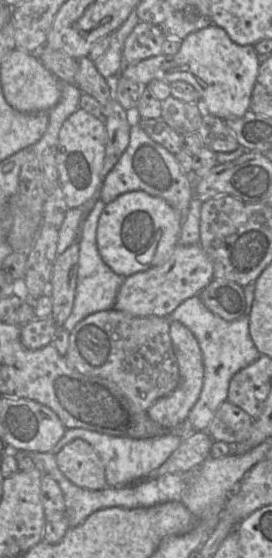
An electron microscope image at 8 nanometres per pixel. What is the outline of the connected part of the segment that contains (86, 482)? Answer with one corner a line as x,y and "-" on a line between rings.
80,438
74,439
55,458
59,470
73,484
92,491
107,486
104,464
88,442

